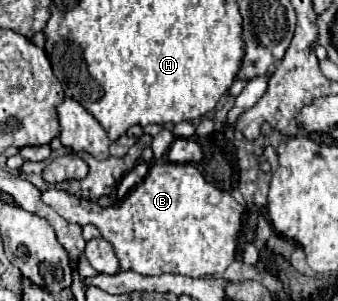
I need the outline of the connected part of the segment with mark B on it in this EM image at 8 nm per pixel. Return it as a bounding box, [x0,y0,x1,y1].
[42,163,244,279]

